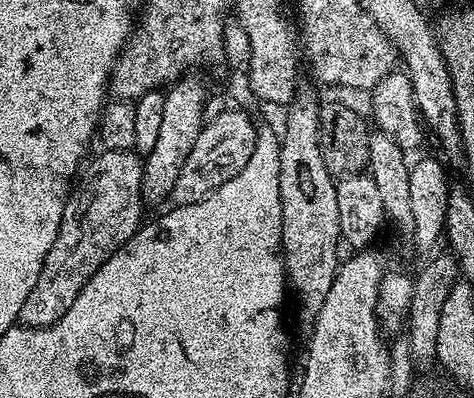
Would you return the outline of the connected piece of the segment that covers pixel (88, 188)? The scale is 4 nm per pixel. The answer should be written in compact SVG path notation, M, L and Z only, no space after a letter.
M108 149L99 154L99 157L91 156L85 162L76 181L77 188L67 196L56 243L52 243L52 251L48 251L44 259L44 267L40 271L40 279L36 279L36 287L28 291L24 307L20 307L18 321L23 326L41 327L59 321L68 307L76 303L76 295L80 295L86 280L125 241L132 239L132 235L143 224L143 158L128 149Z

